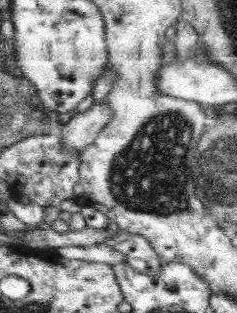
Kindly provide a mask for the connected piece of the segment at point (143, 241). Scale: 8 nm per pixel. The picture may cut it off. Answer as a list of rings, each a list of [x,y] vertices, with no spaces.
[[[119,228],[113,233],[112,239],[106,239],[102,244],[116,250],[116,253],[124,254],[124,262],[132,266],[132,269],[152,274],[153,278],[164,265],[161,257],[143,235],[132,234]]]

